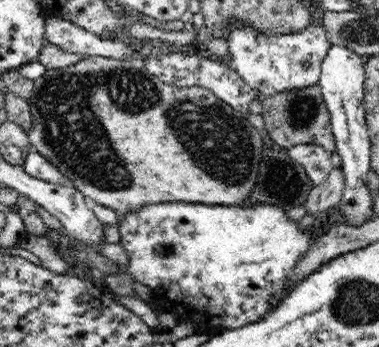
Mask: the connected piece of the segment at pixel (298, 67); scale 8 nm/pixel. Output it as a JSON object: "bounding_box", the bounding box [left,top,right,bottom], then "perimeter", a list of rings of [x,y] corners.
{"bounding_box":[226,21,332,96],"perimeter":[[[235,21],[228,28],[226,41],[231,67],[260,96],[310,88],[320,79],[321,62],[332,44],[325,33],[325,25],[309,24],[303,30],[291,34],[265,35],[257,29],[245,27],[243,21]]]}

